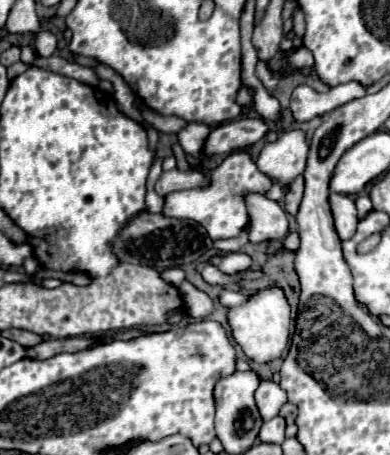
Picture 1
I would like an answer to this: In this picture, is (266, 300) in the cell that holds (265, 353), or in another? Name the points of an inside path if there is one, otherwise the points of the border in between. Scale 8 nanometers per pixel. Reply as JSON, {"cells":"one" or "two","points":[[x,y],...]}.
{"cells":"one","points":[[261,327]]}

